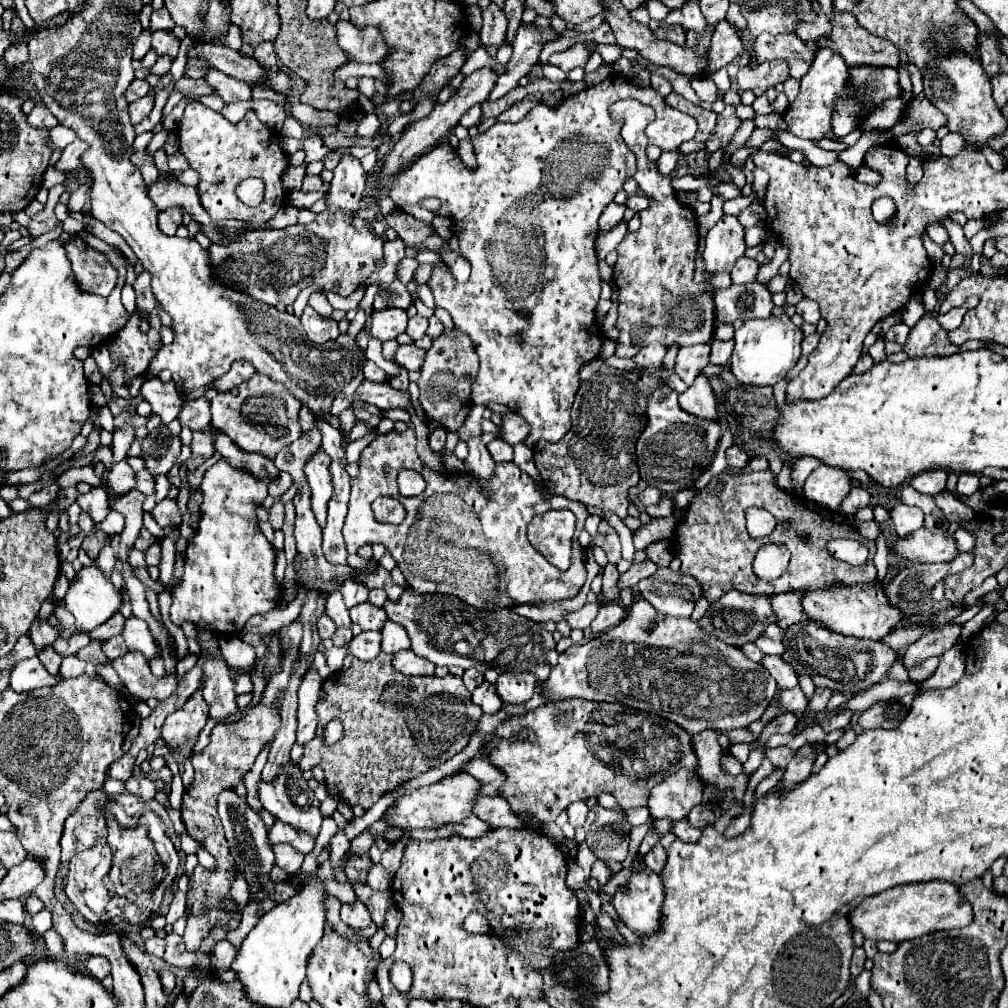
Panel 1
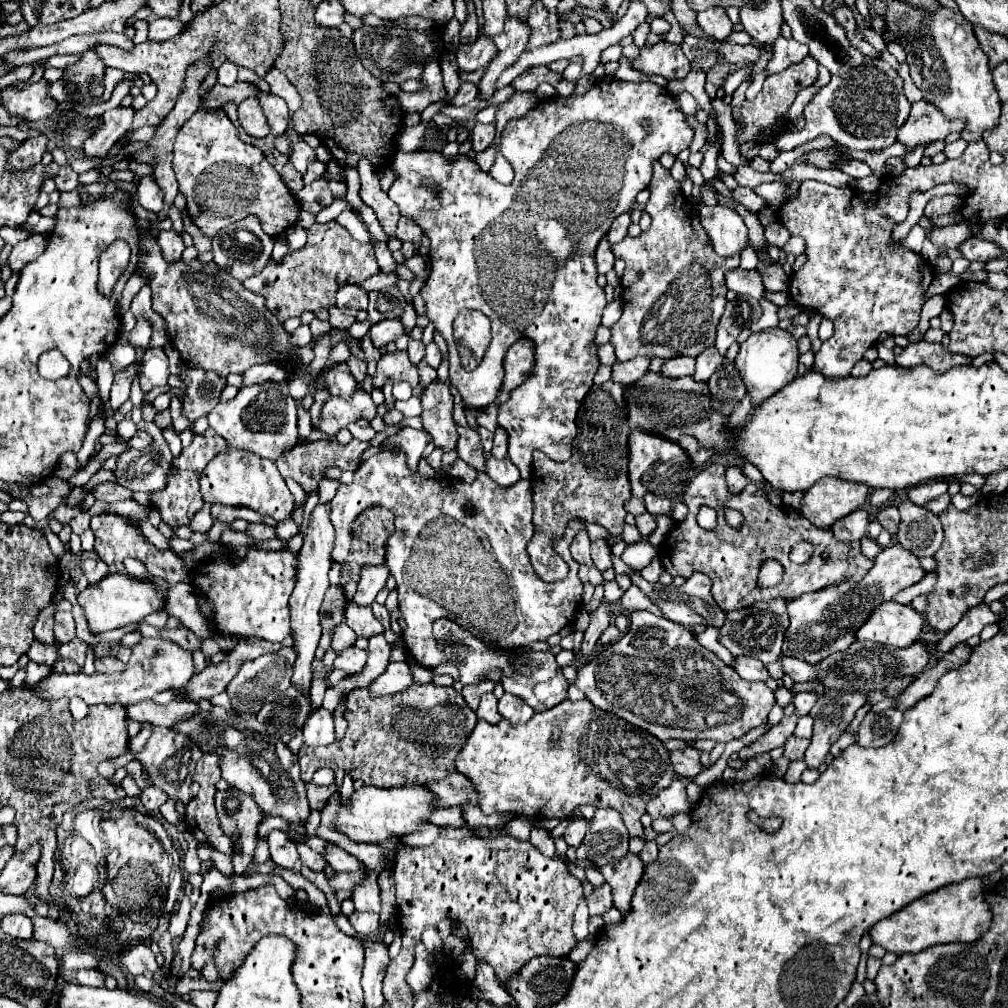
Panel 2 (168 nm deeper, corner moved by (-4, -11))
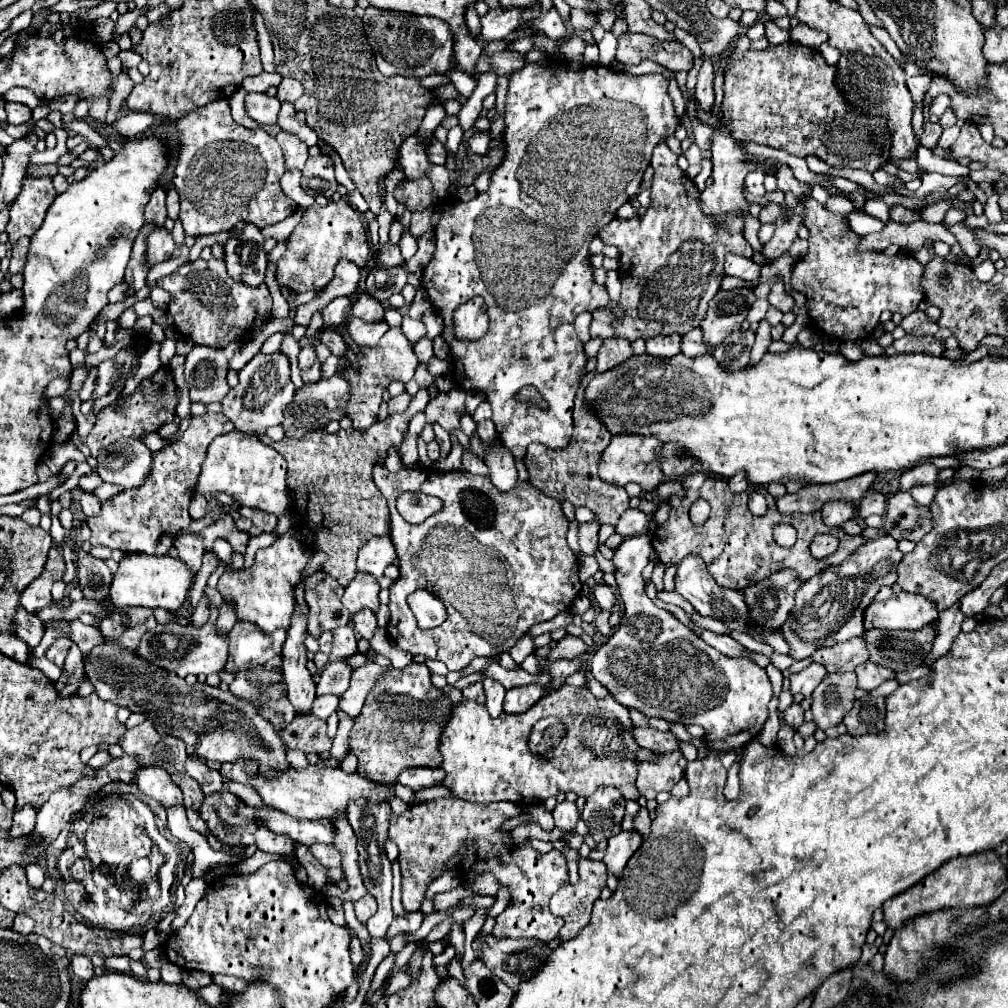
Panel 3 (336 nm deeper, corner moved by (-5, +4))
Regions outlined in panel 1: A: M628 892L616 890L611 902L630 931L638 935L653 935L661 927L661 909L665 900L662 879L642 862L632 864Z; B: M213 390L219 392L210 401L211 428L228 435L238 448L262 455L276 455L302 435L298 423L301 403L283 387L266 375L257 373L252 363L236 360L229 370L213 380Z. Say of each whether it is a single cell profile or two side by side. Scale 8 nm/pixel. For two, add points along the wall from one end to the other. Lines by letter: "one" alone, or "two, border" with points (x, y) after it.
A: one
B: two, border (257, 373), (244, 382), (219, 393)

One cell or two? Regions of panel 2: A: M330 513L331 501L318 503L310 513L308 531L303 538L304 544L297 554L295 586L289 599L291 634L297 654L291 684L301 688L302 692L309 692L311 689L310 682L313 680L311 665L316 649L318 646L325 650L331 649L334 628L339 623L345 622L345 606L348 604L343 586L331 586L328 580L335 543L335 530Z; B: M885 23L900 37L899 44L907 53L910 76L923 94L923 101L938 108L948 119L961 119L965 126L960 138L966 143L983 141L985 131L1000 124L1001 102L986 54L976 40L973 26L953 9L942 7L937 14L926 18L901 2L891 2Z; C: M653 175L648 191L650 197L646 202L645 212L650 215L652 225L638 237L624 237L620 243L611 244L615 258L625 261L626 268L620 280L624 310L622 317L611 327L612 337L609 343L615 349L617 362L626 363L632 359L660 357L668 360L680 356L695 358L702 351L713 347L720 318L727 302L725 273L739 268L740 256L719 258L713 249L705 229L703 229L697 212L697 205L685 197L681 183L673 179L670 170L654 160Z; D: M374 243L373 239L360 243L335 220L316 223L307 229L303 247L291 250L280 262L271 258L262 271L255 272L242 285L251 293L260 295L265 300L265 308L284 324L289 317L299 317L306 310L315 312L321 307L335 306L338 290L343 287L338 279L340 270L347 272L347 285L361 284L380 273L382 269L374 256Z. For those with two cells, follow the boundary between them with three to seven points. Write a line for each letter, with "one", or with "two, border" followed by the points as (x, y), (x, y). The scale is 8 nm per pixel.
A: two, border (330, 585), (324, 593), (319, 610), (321, 629), (321, 635), (318, 640), (319, 645)
B: one
C: one
D: one

